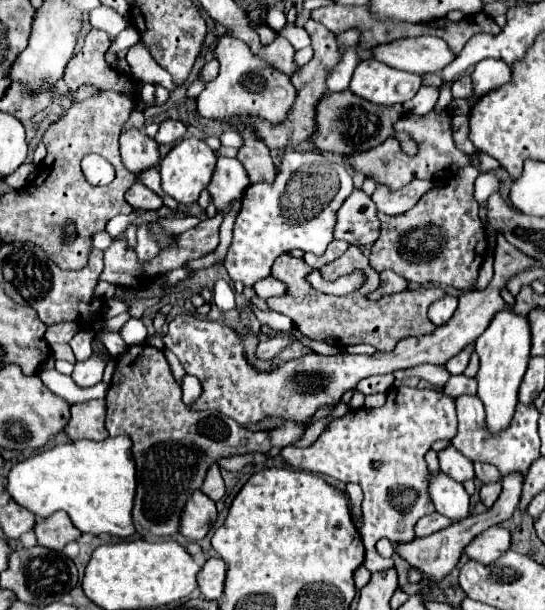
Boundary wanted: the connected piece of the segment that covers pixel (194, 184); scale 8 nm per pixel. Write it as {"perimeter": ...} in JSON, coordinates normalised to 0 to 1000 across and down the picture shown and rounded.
{"perimeter":[[[347,226],[347,230],[332,230],[328,236],[321,236],[314,243],[314,249],[295,262],[292,269],[292,285],[295,285],[295,302],[299,302],[299,311],[321,325],[328,334],[336,338],[350,338],[365,328],[365,318],[369,311],[380,308],[387,289],[391,289],[391,279],[394,279],[394,266],[398,266],[398,256],[394,249],[372,233],[372,230],[361,230],[361,226]]]}

